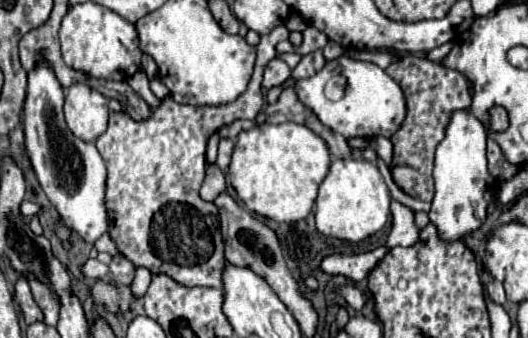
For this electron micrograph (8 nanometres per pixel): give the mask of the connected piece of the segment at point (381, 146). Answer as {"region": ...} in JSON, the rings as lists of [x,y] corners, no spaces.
{"region":[[[377,136],[377,138],[371,140],[371,146],[373,146],[375,152],[379,154],[379,158],[383,158],[383,162],[389,166],[389,164],[391,164],[391,158],[393,158],[391,140],[389,140],[389,138],[383,138],[383,136]]]}

